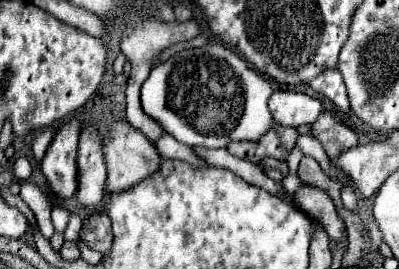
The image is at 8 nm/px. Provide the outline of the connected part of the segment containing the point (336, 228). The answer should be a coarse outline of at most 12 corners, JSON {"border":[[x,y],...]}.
{"border":[[304,186],[294,198],[322,223],[332,241],[342,241],[344,222],[325,191]]}

